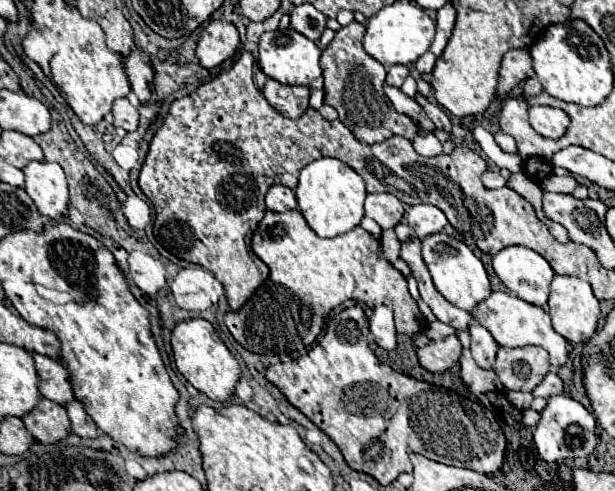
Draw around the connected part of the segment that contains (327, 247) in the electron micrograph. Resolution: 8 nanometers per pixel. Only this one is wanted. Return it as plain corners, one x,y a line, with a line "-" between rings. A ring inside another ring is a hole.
297,209
285,213
267,211
253,235
251,247
267,263
271,271
269,283
263,283
239,313
229,311
225,315
225,325
235,341
251,353
283,355
297,351
299,347
295,345
299,343
309,347
321,333
323,319
347,299
365,301
371,309
377,305
391,307
397,333
413,337
423,331
425,317
407,291
407,279
383,257
381,243
361,227
333,239
323,239
315,235

